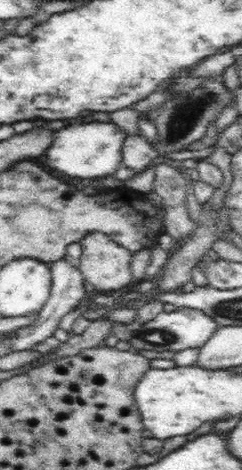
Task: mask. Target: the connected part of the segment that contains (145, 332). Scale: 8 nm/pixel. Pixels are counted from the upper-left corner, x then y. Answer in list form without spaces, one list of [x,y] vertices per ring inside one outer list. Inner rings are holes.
[[[186,308],[185,311],[175,311],[169,313],[165,311],[159,313],[155,318],[149,321],[141,321],[139,317],[131,321],[110,321],[108,323],[109,334],[115,335],[117,341],[129,343],[133,350],[137,351],[181,351],[189,347],[201,347],[217,328],[215,322],[205,317],[200,311]]]

